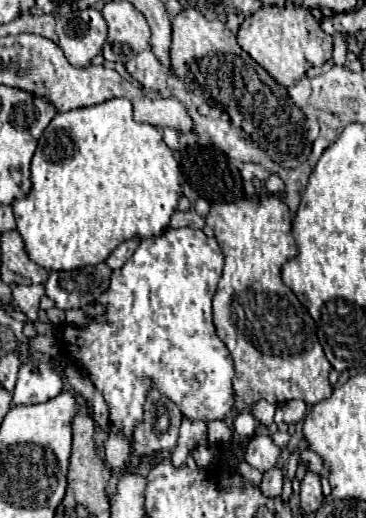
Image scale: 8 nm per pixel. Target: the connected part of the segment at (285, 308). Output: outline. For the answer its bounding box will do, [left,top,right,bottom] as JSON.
[206,196,332,404]

